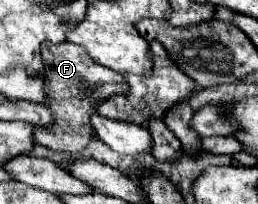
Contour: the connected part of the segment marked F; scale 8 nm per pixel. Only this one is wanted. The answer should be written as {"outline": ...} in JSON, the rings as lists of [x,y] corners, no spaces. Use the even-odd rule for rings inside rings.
{"outline":[[[70,42],[42,44],[42,60],[44,60],[44,70],[46,70],[46,76],[44,76],[44,92],[48,94],[46,106],[52,110],[54,124],[50,124],[48,128],[34,128],[34,140],[50,150],[64,150],[68,154],[76,154],[86,148],[86,144],[90,142],[94,134],[90,126],[94,100],[120,94],[118,90],[126,84],[126,80],[122,78],[122,74],[110,68],[104,68],[102,64],[96,64],[84,48]],[[84,86],[92,88],[94,94],[88,96],[84,90],[80,90]]]}

